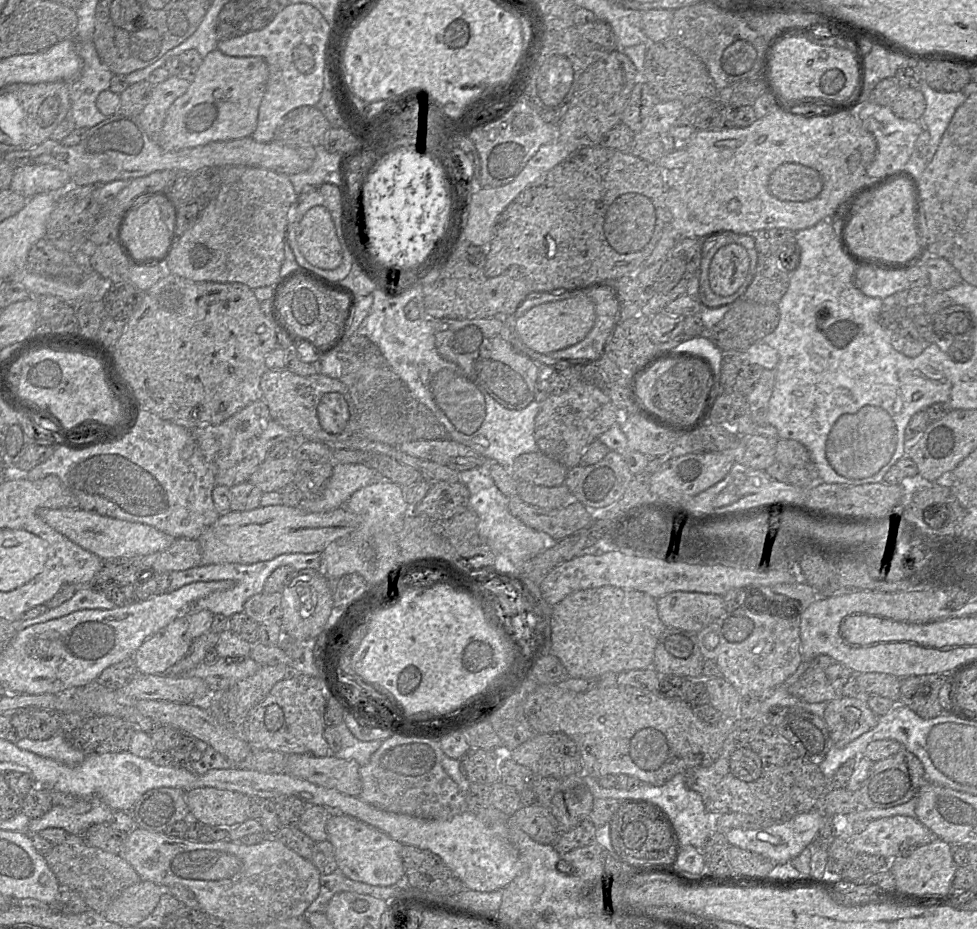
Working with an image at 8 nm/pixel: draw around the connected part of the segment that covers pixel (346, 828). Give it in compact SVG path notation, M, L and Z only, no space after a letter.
M333 813L326 823L328 841L335 851L335 860L338 871L351 880L363 882L374 886L393 886L401 884L405 879L405 870L401 858L403 844L390 838L378 829L343 813Z

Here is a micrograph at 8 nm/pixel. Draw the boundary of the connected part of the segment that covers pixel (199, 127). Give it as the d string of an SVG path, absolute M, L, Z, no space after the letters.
M213 50L203 58L187 92L168 109L158 145L166 151L180 151L251 137L257 126L267 79L268 65L264 59L230 57Z

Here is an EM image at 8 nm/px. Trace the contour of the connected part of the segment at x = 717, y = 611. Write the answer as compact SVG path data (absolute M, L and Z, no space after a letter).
M676 591L657 599L659 617L666 627L698 633L726 612L723 596Z

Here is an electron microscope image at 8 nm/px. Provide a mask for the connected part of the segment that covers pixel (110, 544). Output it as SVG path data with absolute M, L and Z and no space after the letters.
M38 508L37 515L57 532L102 560L152 554L167 549L176 539L144 523L103 516L81 508Z

